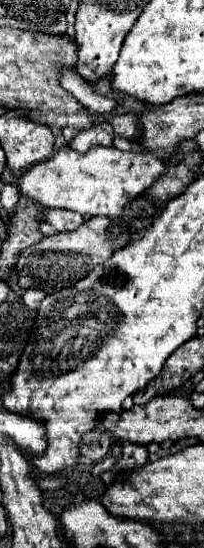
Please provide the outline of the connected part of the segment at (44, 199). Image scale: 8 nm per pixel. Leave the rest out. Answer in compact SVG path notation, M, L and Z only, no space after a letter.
M66 145L50 159L26 169L20 177L16 177L16 187L22 195L44 207L60 207L88 217L104 215L118 219L124 205L148 191L164 173L166 163L152 153L118 151L116 147L92 147L82 155Z

